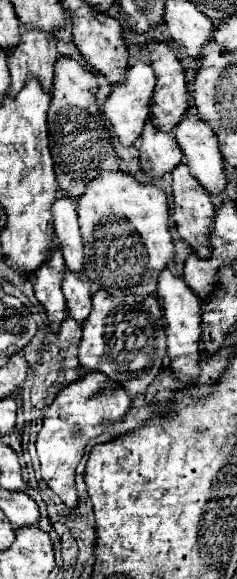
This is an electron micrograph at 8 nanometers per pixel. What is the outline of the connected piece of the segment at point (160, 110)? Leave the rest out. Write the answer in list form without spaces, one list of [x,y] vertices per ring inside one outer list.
[[[150,41],[148,43],[148,51],[150,51],[150,59],[152,59],[152,69],[156,73],[156,89],[154,89],[154,97],[152,97],[152,115],[150,121],[158,131],[170,133],[180,119],[184,117],[184,113],[188,111],[188,103],[190,103],[190,93],[188,93],[188,83],[186,83],[186,69],[182,67],[180,59],[174,55],[174,51],[160,41]]]

